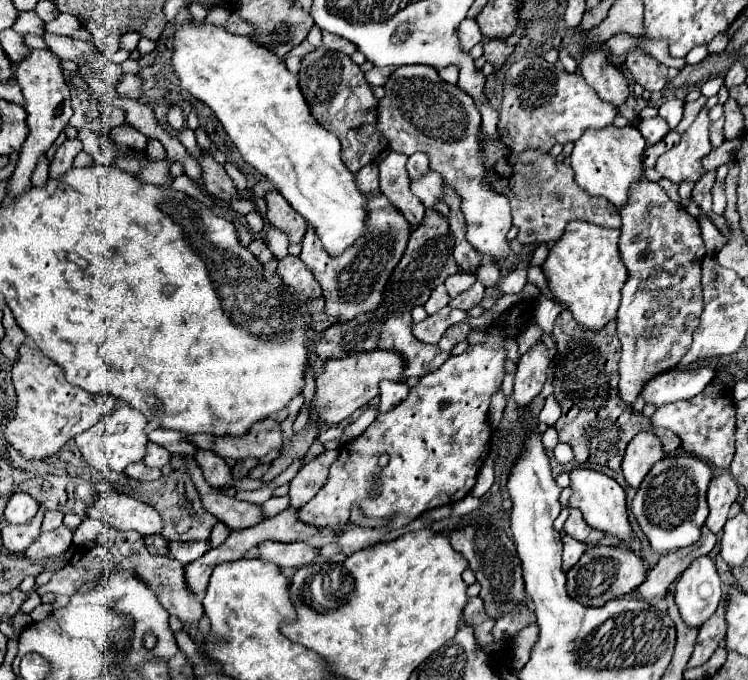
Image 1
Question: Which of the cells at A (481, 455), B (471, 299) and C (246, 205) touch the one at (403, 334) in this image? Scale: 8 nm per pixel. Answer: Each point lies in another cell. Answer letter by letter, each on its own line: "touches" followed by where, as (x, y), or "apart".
A: touches (436, 368)
B: apart
C: apart

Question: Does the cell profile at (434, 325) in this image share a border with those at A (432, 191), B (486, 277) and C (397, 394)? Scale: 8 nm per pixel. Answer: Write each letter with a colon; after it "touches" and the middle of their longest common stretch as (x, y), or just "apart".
A: apart
B: apart
C: apart

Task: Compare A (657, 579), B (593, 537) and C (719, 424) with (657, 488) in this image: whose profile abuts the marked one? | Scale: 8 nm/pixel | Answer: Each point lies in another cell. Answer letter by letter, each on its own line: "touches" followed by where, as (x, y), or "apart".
A: touches (686, 547)
B: apart
C: touches (697, 456)

